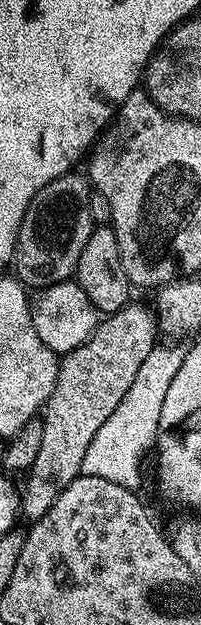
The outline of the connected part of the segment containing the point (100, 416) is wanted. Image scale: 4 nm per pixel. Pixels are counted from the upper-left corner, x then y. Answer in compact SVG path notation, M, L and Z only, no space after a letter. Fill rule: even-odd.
M129 303L110 312L81 346L60 358L56 383L43 411L42 444L22 496L25 517L33 521L41 519L62 488L80 475L88 445L130 389L140 366L156 347L156 339L154 313L143 305Z

